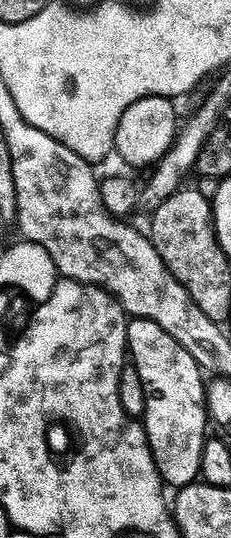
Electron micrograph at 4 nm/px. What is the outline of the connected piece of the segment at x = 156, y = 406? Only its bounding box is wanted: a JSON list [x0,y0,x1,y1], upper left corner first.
[125,318,207,489]

